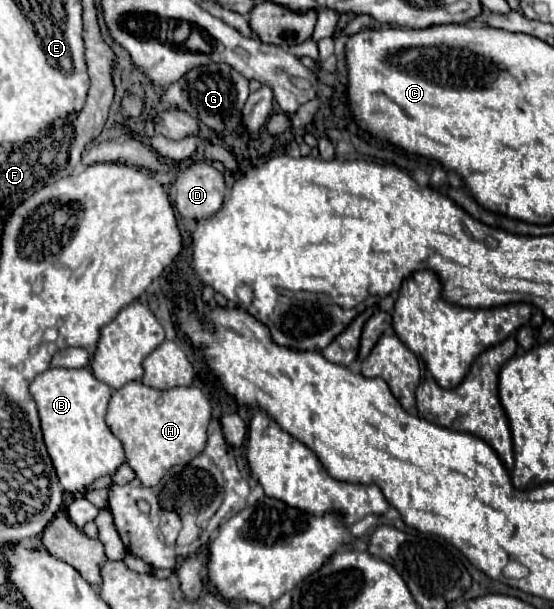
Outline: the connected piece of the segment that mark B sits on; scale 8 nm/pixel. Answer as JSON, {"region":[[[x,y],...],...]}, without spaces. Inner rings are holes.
{"region":[[[49,368],[31,382],[29,390],[39,408],[47,452],[67,492],[85,492],[93,480],[113,474],[125,462],[121,440],[105,424],[111,388],[99,382],[89,368]]]}

